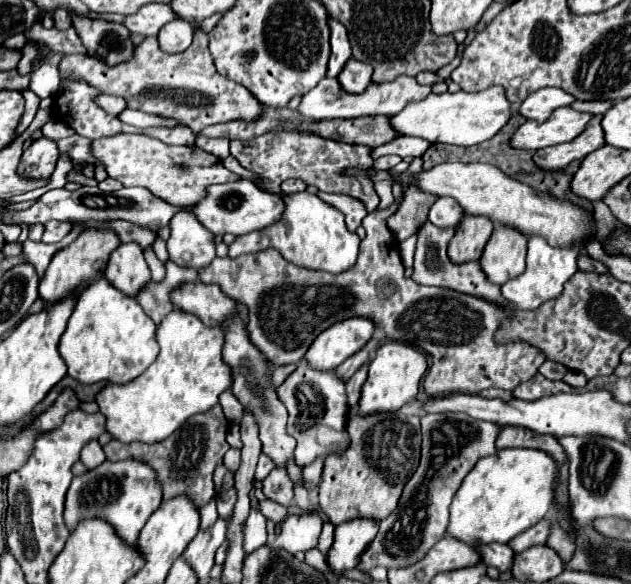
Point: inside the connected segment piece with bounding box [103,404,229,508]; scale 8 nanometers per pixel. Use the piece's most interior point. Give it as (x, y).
(184, 463)

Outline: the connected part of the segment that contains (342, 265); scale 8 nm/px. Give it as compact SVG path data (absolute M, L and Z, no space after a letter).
M297 192L297 194L285 196L283 200L287 206L283 218L273 226L235 238L235 242L229 246L231 258L259 252L265 248L275 248L283 254L285 260L295 262L297 266L311 268L311 270L325 270L333 274L339 274L357 262L361 238L355 232L349 232L345 228L343 214L339 210L335 210L331 204L325 204L315 194L309 194L309 192Z

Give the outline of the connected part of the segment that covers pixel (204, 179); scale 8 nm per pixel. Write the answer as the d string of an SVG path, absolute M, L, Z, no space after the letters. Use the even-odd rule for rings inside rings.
M119 134L113 138L93 140L93 156L95 162L103 162L107 174L119 180L123 186L143 186L157 198L183 208L195 206L195 202L199 202L199 198L207 194L207 186L237 182L241 178L229 172L219 158L203 152L197 146L169 146L143 134ZM177 164L187 166L187 170L175 168Z

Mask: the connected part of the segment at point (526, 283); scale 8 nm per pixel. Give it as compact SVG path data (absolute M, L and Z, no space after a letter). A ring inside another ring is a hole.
M531 236L527 250L527 268L521 276L501 286L503 298L515 304L515 308L519 310L537 310L543 302L559 298L559 294L563 292L563 284L577 272L577 254L577 248L553 248L541 236Z

